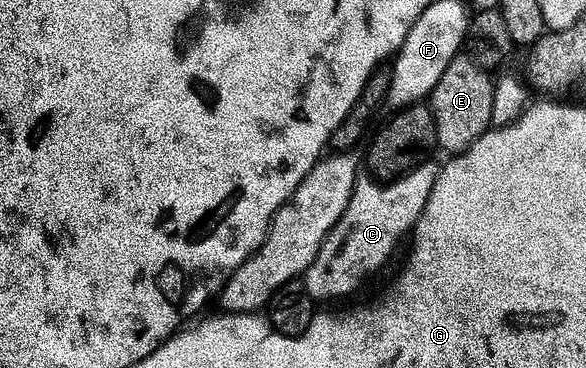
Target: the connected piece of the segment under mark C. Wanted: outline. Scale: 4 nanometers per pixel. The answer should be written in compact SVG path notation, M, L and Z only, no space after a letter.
M431 160L415 167L402 178L394 180L376 180L371 176L360 177L355 185L353 198L345 208L345 214L329 232L317 260L305 275L306 292L316 303L335 302L338 298L347 298L363 286L370 274L375 274L395 254L399 241L410 235L418 226L429 196L439 178L440 167Z

